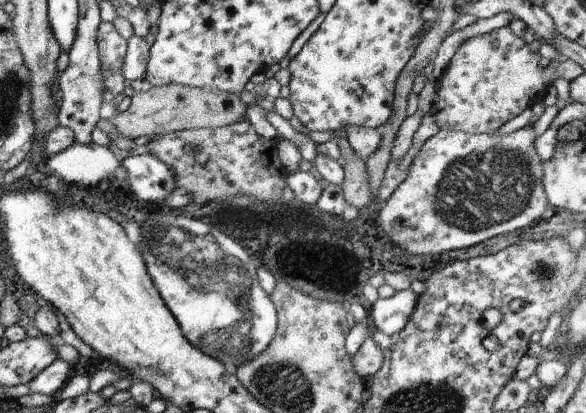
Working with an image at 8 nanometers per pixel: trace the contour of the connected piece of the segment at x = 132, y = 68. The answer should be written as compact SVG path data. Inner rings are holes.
M133 35L127 40L127 52L121 67L121 75L125 81L133 83L139 79L145 80L149 59L150 47L145 39Z

